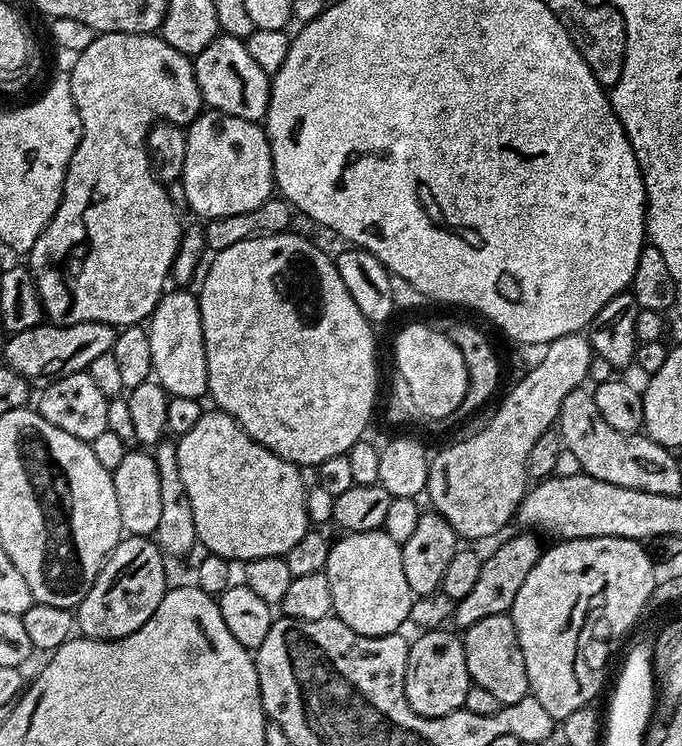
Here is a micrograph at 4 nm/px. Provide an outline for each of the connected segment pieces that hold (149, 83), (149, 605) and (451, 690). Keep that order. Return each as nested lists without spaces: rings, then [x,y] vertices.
[[[113,32],[99,33],[86,50],[82,50],[75,57],[72,72],[68,76],[70,90],[74,98],[74,106],[78,110],[80,119],[80,141],[68,163],[64,189],[58,210],[54,218],[42,230],[38,242],[34,242],[31,252],[27,253],[26,264],[30,269],[32,278],[36,282],[36,289],[44,307],[44,315],[53,324],[77,324],[78,322],[102,322],[113,326],[127,326],[129,324],[144,324],[151,317],[153,310],[158,306],[160,297],[166,291],[172,274],[172,263],[175,261],[179,249],[182,226],[180,216],[168,197],[169,189],[156,179],[152,171],[152,162],[148,154],[148,132],[153,124],[165,120],[171,124],[187,126],[200,115],[202,101],[196,75],[192,69],[193,61],[186,54],[178,54],[170,42],[166,42],[158,34],[114,34]]]
[[[125,535],[108,555],[86,598],[74,609],[79,635],[85,640],[117,640],[146,626],[146,618],[158,610],[158,602],[170,587],[164,560],[165,553],[155,539]]]
[[[448,631],[420,632],[408,650],[408,669],[404,675],[406,698],[412,709],[423,716],[445,716],[464,708],[470,687],[464,642],[455,631]]]

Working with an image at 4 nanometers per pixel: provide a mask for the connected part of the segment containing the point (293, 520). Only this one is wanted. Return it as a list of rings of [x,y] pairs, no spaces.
[[[219,410],[205,411],[202,418],[198,418],[194,430],[190,430],[186,435],[179,437],[175,441],[178,458],[178,470],[181,471],[182,482],[185,483],[185,494],[189,496],[191,509],[194,512],[194,528],[197,530],[197,541],[208,547],[207,551],[213,556],[221,556],[226,561],[247,562],[258,558],[270,558],[271,556],[287,556],[290,546],[295,546],[301,540],[302,534],[310,531],[310,521],[306,514],[306,483],[300,477],[301,469],[290,460],[282,459],[278,454],[274,454],[268,448],[263,448],[256,440],[251,440],[249,436],[240,429],[236,419],[226,412]]]

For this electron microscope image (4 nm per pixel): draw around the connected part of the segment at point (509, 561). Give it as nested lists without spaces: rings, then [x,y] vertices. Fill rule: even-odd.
[[[520,530],[517,533],[517,536],[510,537],[505,544],[498,545],[493,550],[492,557],[482,559],[482,571],[478,573],[478,583],[475,584],[474,590],[470,590],[466,598],[456,601],[454,624],[456,620],[457,629],[467,630],[474,626],[474,622],[482,622],[482,618],[511,613],[514,598],[518,598],[518,586],[522,586],[526,574],[530,574],[542,551],[539,535],[528,530]]]

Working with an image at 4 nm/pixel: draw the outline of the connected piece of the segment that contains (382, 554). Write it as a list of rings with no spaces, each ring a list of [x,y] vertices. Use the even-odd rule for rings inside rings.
[[[382,530],[349,532],[341,537],[340,541],[332,544],[323,571],[330,582],[332,610],[336,619],[346,622],[350,630],[363,636],[389,636],[391,632],[400,632],[403,624],[409,623],[408,615],[414,599],[410,585],[406,582],[406,574],[402,571],[401,545],[396,544],[394,538],[390,538]]]

